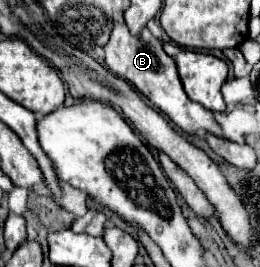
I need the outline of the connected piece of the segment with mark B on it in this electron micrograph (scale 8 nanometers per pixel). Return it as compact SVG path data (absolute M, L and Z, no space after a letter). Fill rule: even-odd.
M116 22L114 30L112 30L112 36L110 36L108 44L104 46L104 62L106 62L110 72L114 72L116 76L120 76L120 78L128 80L130 84L134 84L136 90L142 96L146 96L158 110L162 110L184 132L188 132L188 134L212 132L216 136L222 136L222 130L216 124L212 112L206 110L202 104L192 102L186 96L186 92L182 88L182 82L178 78L174 60L164 52L162 40L154 38L148 28L144 28L140 32L140 36L134 36L134 34L128 32L124 22Z

